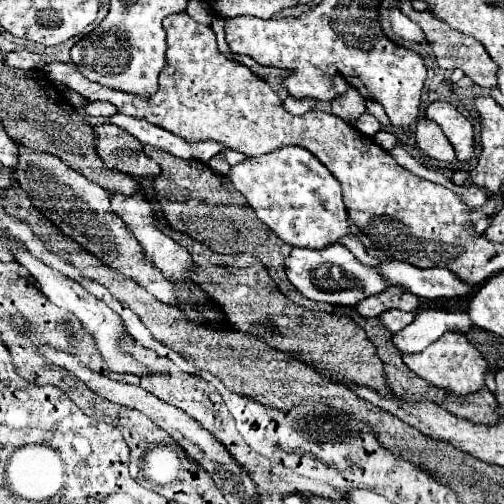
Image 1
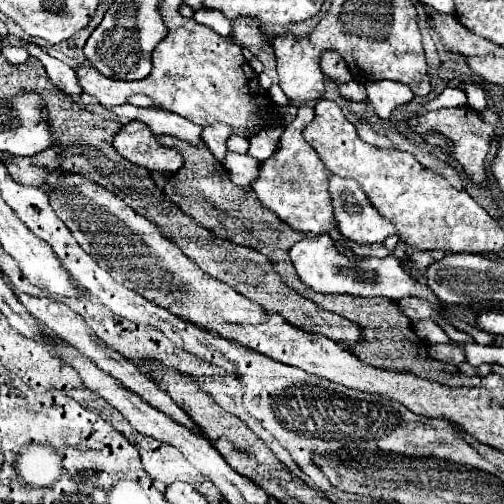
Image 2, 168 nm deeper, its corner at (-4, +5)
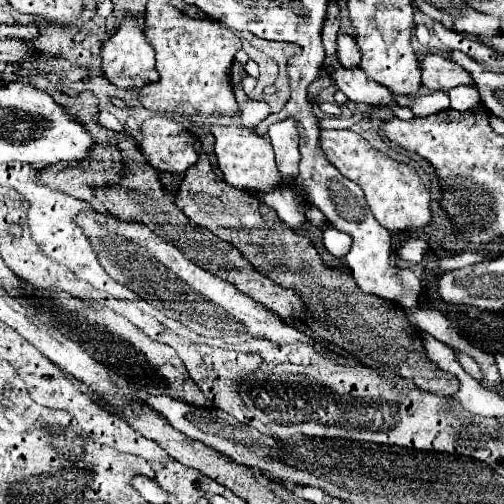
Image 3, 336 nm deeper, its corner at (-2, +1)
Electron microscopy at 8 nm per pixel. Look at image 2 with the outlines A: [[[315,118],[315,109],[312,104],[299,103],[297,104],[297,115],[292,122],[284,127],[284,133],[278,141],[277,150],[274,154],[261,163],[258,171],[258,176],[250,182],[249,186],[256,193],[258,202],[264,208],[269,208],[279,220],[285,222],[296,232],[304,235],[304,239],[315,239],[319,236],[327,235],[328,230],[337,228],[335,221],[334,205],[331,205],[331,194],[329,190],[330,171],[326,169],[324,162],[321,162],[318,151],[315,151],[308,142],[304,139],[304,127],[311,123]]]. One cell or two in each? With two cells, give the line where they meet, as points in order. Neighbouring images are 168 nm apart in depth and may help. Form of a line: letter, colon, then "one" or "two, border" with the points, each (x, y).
A: one

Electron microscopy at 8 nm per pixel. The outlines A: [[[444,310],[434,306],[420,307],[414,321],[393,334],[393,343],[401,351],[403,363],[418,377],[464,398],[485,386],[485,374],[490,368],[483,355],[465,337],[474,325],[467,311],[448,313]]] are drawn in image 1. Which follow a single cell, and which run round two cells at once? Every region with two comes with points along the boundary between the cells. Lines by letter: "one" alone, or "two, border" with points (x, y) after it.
A: two, border (464, 334), (447, 330), (420, 352), (406, 352), (402, 355)

